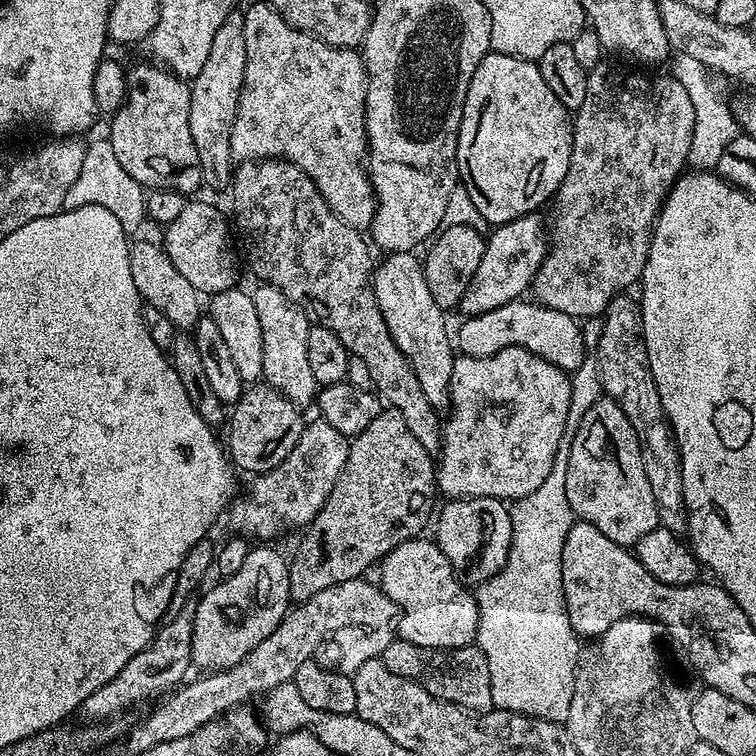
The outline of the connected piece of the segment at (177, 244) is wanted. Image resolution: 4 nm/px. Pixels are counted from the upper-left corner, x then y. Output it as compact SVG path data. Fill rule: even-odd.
M200 198L187 201L174 222L165 227L162 247L186 282L190 282L197 292L213 296L233 287L236 282L230 248L232 234L225 213L223 215L214 205L196 199Z

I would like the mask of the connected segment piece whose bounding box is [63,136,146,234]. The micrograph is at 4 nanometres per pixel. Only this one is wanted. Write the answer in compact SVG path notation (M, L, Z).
M100 136L100 139L85 147L81 171L77 181L66 192L63 209L68 211L84 205L105 206L122 223L124 232L135 234L146 220L145 195L143 185L130 178L126 170L122 169L121 163L115 157L113 146L105 137Z

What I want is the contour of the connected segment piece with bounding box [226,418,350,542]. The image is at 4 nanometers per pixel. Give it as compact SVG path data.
M316 418L313 424L312 421L305 423L298 446L286 454L283 462L274 466L274 470L253 475L248 492L241 496L239 493L231 501L226 512L231 531L253 541L256 539L256 542L272 542L275 536L291 528L303 529L316 517L318 510L322 510L326 498L330 498L338 474L342 474L342 466L346 466L349 443L349 437L323 418Z

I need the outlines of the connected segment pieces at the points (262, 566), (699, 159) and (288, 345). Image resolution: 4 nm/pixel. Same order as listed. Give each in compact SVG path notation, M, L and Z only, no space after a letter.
M256 546L246 554L246 562L242 562L242 567L235 574L223 577L208 593L195 601L196 613L192 619L192 658L191 663L196 664L200 670L208 672L220 672L223 668L233 668L262 638L270 638L274 630L283 622L284 617L290 611L290 578L288 577L289 561L283 560L272 546Z
M677 55L675 59L671 61L671 75L675 76L678 82L682 82L682 86L686 86L686 94L690 94L690 102L694 105L694 138L690 138L687 167L698 172L706 172L715 169L718 158L722 158L726 146L730 146L730 142L734 142L734 138L741 135L740 123L732 112L731 103L727 99L724 101L724 96L720 93L721 81L709 72L706 66L702 66L702 62L682 55Z
M263 282L255 285L250 295L254 302L254 310L258 310L258 323L262 326L262 370L263 383L269 384L278 394L282 394L291 404L305 406L317 399L318 385L310 370L306 342L310 339L310 318L294 306L282 294L280 288Z

